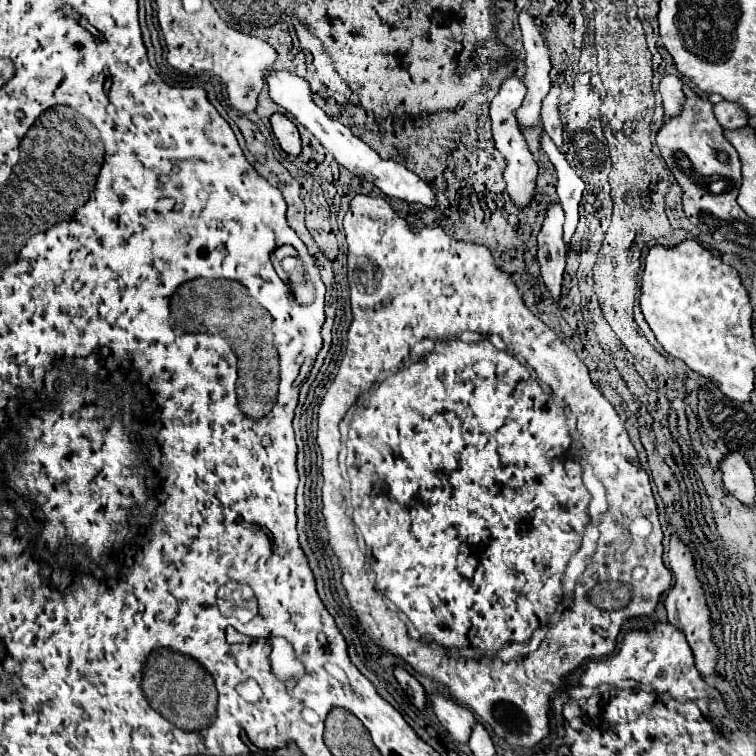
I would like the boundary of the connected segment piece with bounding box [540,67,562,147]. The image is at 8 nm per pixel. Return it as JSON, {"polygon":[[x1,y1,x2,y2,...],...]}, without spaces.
{"polygon":[[554,67,550,71,550,77,552,77,552,89,550,93,546,95,544,103,542,103,542,113,540,113,540,119,544,123,544,131,552,137,552,141,560,147,562,145,562,121,560,121,560,113,558,113,558,97,560,97,560,83,558,83,558,77,560,77,560,71]]}

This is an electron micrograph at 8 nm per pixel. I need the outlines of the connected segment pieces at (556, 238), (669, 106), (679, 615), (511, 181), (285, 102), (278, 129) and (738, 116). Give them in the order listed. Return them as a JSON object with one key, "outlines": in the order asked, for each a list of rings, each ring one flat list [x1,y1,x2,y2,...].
{"outlines":[[[550,203,546,207,546,217,538,233,538,261,542,267,542,279,550,289,554,301,560,299,562,273,566,265,566,243,562,237,564,211,560,203]],[[666,75,660,81,660,93,662,93,662,105,666,117,674,117,682,111,682,103,686,101,684,95,684,83,676,75]],[[672,533,670,537,670,551,668,551,668,565,674,573,674,585,668,591,666,597,666,611,668,611,668,621,678,627,684,635,688,645,694,651,694,659,696,659,696,667,702,673,702,677,710,677,716,673,716,663,718,663,718,647,712,641,712,623,710,623,710,609,706,603,706,591,698,579,698,571,696,571,696,561,694,555,690,551,690,547,676,535]],[[510,75,502,85,498,95,492,99,490,103,490,119,492,119,492,133,494,133,494,141,496,141,496,149,506,157,506,169,504,169,504,181,506,181,506,189,510,193,510,197,514,199,514,203,518,207,526,207,528,201,534,195,534,185,536,185,536,175,538,175,538,165,528,149,528,143,518,127,516,121,516,109,522,105,526,95,526,85,522,83,520,77]],[[270,71,268,73,268,87,270,87,270,97,276,105,280,105,290,117,294,117,302,127,306,127,316,139,318,143,332,153,332,157,346,167,348,171,352,171,356,177,366,179,370,183,374,183,384,195,388,197,396,197,396,199,404,199,408,203,422,203,424,207,434,207,434,193,432,189,412,171,408,171,404,165,388,159,380,159,380,155,368,147,362,139,358,139,346,125,342,125,340,121,328,117,314,101,312,101,312,93,310,93,310,85,302,79,296,77,288,71]],[[272,115,270,117,270,123,272,123,272,131,276,135,276,139,280,141,282,149,288,153,288,155,300,155,302,151,302,143,300,143,300,135,298,135,298,129,296,125,286,117,286,115]],[[720,101,714,105,714,115,718,119,718,123,724,127,724,129,738,129,738,127,744,127,748,125,748,115,746,111,736,105,736,103,730,103,730,101]]]}

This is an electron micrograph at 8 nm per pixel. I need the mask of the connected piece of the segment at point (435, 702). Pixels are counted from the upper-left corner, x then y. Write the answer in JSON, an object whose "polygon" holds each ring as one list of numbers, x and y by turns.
{"polygon":[[442,695,432,697,432,707,434,707,438,721,448,729,448,733,454,737,454,741,468,743,472,727,476,725,472,711]]}

